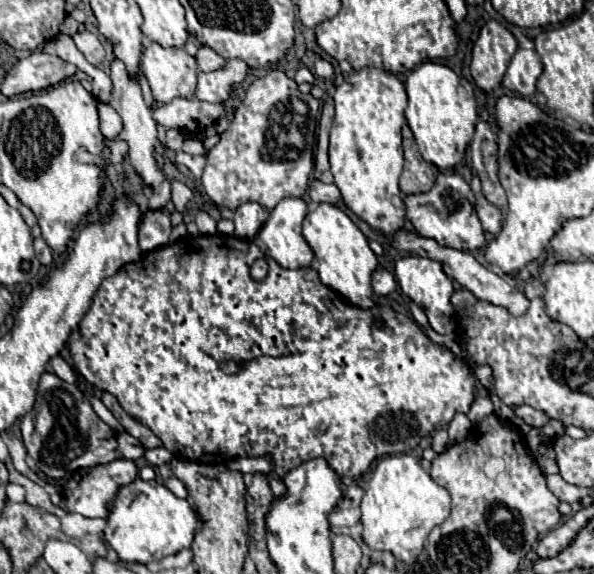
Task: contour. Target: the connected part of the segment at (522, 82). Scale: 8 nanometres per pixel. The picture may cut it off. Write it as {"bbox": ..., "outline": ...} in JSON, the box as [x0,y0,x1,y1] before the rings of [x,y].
{"bbox":[502,48,542,96],"outline":[[[518,48],[508,64],[502,84],[504,84],[504,88],[508,88],[520,96],[532,96],[536,92],[534,84],[540,74],[542,74],[542,62],[540,62],[540,56],[536,54],[536,50]]]}

